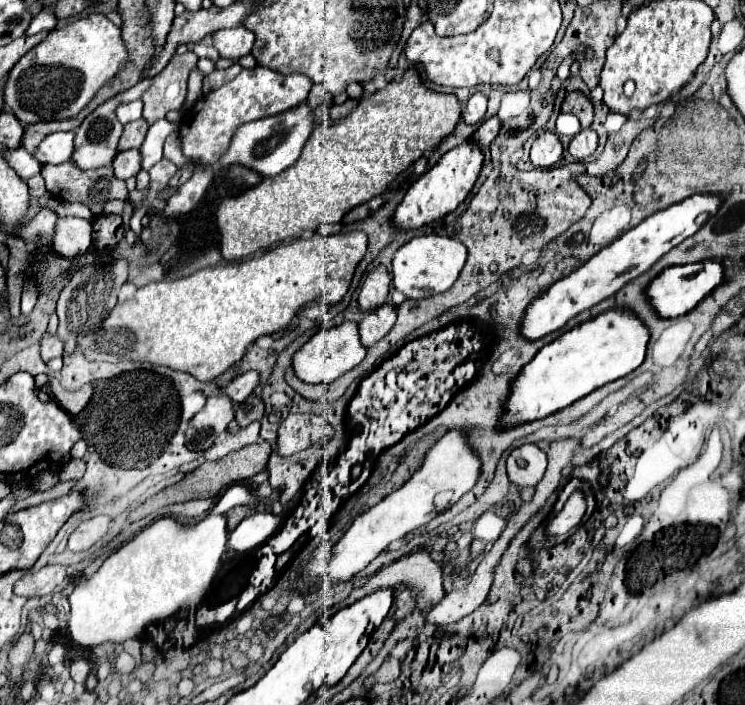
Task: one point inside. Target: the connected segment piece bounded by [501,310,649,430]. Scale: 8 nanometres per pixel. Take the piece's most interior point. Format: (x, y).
(608, 347)

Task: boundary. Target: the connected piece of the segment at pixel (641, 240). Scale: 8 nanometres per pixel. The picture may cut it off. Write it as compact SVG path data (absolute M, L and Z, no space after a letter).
M695 194L695 196L691 196L679 204L673 204L665 210L651 214L639 226L627 230L613 244L605 246L591 260L581 264L569 276L557 280L541 296L537 296L525 310L525 316L523 316L521 326L519 326L519 334L525 340L539 340L539 338L563 328L573 316L581 314L583 310L589 310L591 306L599 304L601 300L605 300L609 296L613 296L629 280L637 278L645 270L649 270L673 246L677 246L685 238L693 236L709 220L709 216L713 216L719 210L719 206L721 206L721 196Z

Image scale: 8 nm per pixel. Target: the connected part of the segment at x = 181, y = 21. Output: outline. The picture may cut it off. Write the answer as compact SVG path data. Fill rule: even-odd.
M235 2L229 8L211 6L209 10L201 8L197 12L183 12L181 16L175 16L173 28L169 30L169 40L165 40L165 48L161 50L161 60L153 60L153 64L141 78L153 78L155 74L159 74L175 54L177 46L199 42L207 34L213 34L221 28L241 26L243 18L249 16L253 8L255 6L251 2Z

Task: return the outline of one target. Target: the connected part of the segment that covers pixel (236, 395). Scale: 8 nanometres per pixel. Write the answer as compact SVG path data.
M249 370L249 372L243 372L243 374L237 374L227 386L225 386L225 394L231 398L233 404L239 404L243 402L251 392L253 388L259 384L259 374Z

